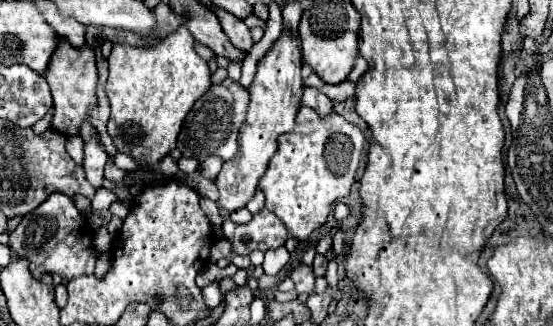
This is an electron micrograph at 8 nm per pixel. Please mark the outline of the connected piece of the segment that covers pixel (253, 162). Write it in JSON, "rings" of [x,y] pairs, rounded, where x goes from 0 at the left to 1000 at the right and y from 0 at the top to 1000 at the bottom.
{"rings":[[[508,101],[508,113],[494,132],[486,163],[479,163],[479,175],[465,199],[465,224],[450,273],[454,316],[432,408],[429,482],[403,500],[403,518],[389,555],[400,598],[396,629],[403,641],[425,647],[432,635],[443,635],[443,623],[458,604],[465,561],[486,506],[486,488],[501,463],[501,420],[508,408],[519,408],[533,383],[533,353],[544,328],[544,285],[548,285],[548,248],[544,248],[541,113]]]}

